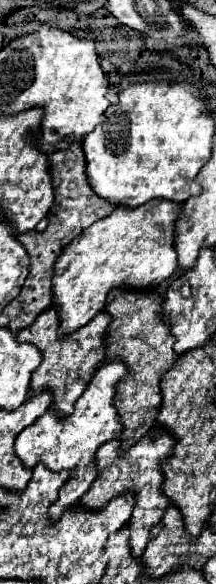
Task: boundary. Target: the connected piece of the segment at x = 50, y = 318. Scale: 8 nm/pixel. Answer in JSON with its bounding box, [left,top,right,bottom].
[17,306,111,416]

